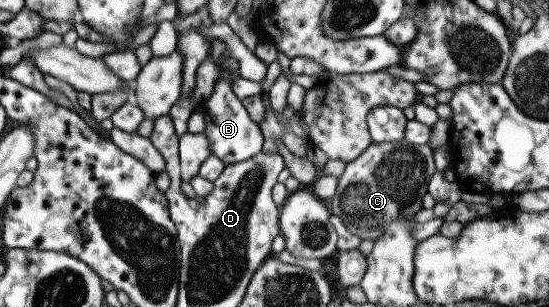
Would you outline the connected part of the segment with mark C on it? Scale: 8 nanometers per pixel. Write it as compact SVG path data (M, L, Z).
M406 140L369 146L354 160L345 161L342 174L337 177L335 193L327 201L329 212L343 222L350 234L361 240L375 241L382 236L385 224L402 217L417 216L427 184L435 171L433 152L425 144L412 145Z

